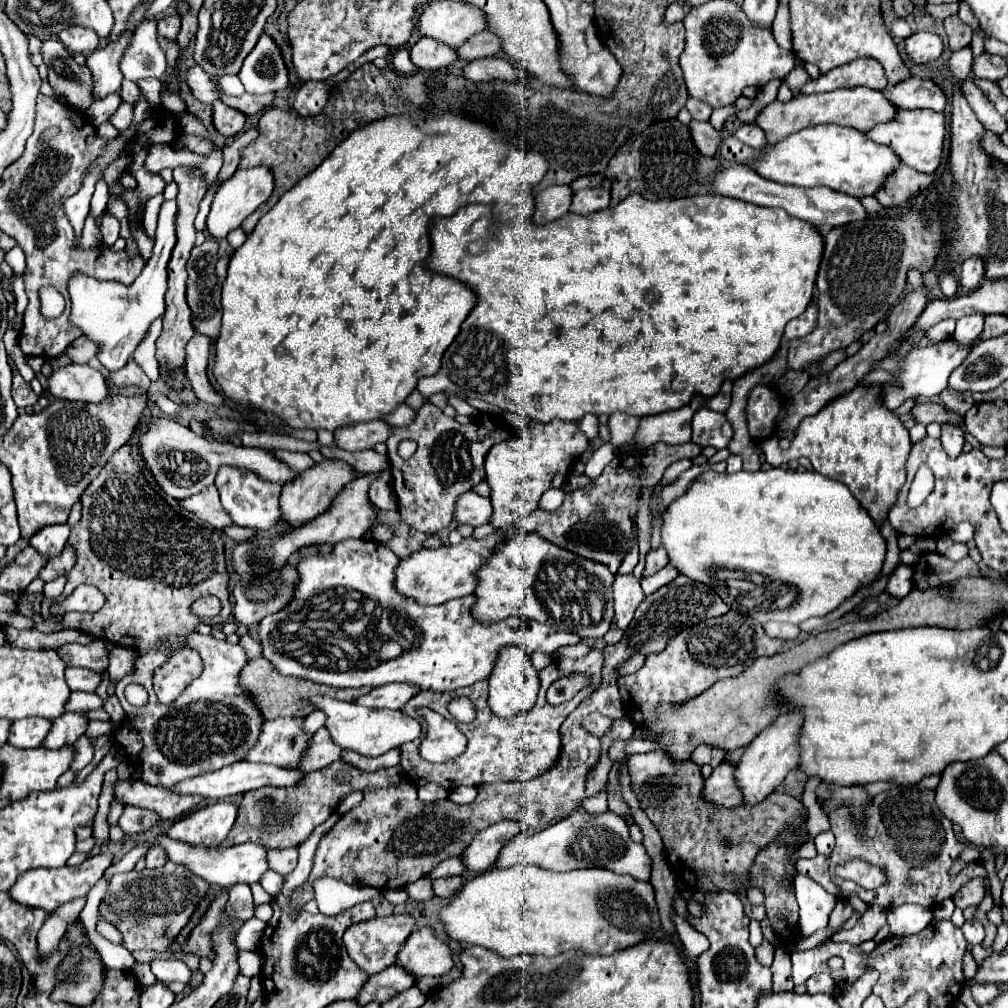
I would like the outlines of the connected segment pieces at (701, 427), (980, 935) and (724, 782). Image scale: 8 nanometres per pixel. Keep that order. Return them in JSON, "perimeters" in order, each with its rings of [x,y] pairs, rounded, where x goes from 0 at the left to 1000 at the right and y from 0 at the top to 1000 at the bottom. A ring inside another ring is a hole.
{"perimeters":[[[[701,404],[691,406],[691,410],[688,412],[688,439],[695,441],[695,443],[705,441],[709,445],[717,445],[723,441],[725,436],[727,436],[727,422],[719,414],[719,410],[711,410],[711,408],[705,408]]],[[[963,912],[963,914],[957,914],[957,918],[953,920],[955,922],[955,928],[957,928],[957,934],[961,938],[971,938],[975,932],[977,932],[977,922],[971,914]]],[[[715,757],[707,763],[705,771],[699,775],[697,793],[711,801],[731,801],[735,799],[735,785],[727,775],[727,759]]]]}

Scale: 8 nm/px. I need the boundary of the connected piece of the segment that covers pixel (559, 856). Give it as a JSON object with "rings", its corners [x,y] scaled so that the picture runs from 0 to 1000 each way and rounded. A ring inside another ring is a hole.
{"rings":[[[570,805],[557,813],[555,816],[531,827],[522,823],[511,828],[495,846],[491,860],[501,862],[511,856],[537,860],[545,864],[568,864],[578,860],[600,860],[610,866],[622,866],[632,874],[644,874],[646,870],[646,852],[640,846],[636,836],[630,836],[624,830],[624,820],[616,809],[602,805],[596,809]]]}

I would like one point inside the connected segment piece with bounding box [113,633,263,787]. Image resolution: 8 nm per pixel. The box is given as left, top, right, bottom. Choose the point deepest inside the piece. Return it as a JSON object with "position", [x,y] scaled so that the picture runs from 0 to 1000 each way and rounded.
{"position":[209,718]}

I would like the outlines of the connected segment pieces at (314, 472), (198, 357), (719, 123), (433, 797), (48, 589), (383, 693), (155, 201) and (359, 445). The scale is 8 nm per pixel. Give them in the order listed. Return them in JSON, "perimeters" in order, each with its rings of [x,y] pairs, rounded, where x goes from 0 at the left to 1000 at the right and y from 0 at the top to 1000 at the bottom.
{"perimeters":[[[[320,455],[318,459],[313,459],[311,463],[299,467],[297,473],[293,473],[285,481],[281,481],[281,487],[279,487],[281,515],[287,517],[291,523],[295,523],[295,521],[309,517],[311,513],[318,511],[320,507],[326,505],[330,495],[338,489],[338,483],[342,483],[350,475],[350,469],[352,469],[352,465],[340,455]]],[[[193,332],[186,342],[186,356],[184,356],[184,368],[186,374],[191,380],[191,386],[195,394],[207,402],[223,402],[221,390],[213,388],[205,374],[205,362],[207,362],[207,334]]],[[[725,104],[725,106],[715,106],[715,108],[709,108],[707,110],[707,114],[705,114],[705,118],[703,118],[703,122],[707,124],[707,128],[711,128],[711,130],[715,130],[717,128],[717,122],[719,122],[719,118],[723,116],[723,114],[729,114],[729,106]]],[[[420,779],[416,781],[416,793],[420,797],[432,797],[432,795],[438,795],[438,793],[443,793],[443,783],[438,783],[436,779]]],[[[57,572],[55,576],[51,576],[51,578],[45,578],[43,592],[47,592],[47,594],[55,594],[55,592],[59,592],[59,590],[61,590],[63,582],[64,582],[64,572]]],[[[382,680],[372,682],[366,688],[350,693],[354,699],[362,699],[368,703],[398,703],[410,689],[414,689],[416,684],[410,684],[410,680]]],[[[159,191],[149,196],[148,199],[146,199],[145,201],[141,220],[143,228],[149,236],[154,235],[157,211],[162,199],[162,191]]],[[[374,416],[374,418],[364,418],[364,420],[342,422],[334,426],[330,432],[336,445],[360,447],[360,445],[370,445],[372,439],[382,439],[386,430],[388,430],[388,424]]]]}

